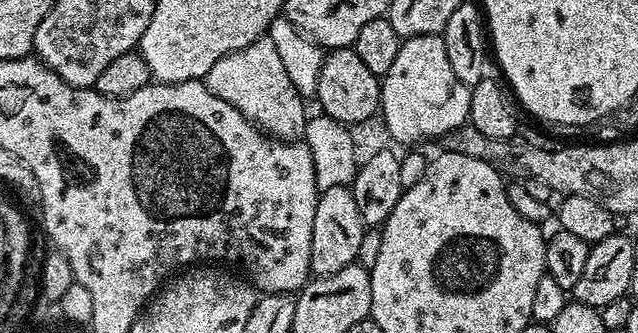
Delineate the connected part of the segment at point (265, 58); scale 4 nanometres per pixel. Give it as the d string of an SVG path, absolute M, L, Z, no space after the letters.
M269 39L255 41L250 47L242 47L218 59L202 80L218 99L226 99L230 107L242 111L244 118L263 132L277 139L296 139L303 134L305 98L290 83L285 64L278 59L277 48Z

